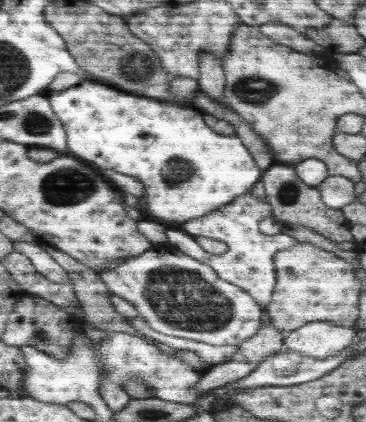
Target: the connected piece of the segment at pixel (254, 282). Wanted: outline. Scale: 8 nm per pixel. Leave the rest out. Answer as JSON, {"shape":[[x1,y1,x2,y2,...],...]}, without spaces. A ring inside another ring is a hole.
{"shape":[[249,192,237,197,234,201,230,201,228,205,222,205,220,209,216,209,204,217,184,221,182,223,184,232,168,228,166,232,167,242,174,246,174,249,201,263,208,264,218,274,218,277,229,280,230,283,249,293,259,307,264,310,271,302,271,295,274,286,276,286,274,256,278,251,288,249,298,242,286,233,279,235,263,235,260,233,258,225,264,217,272,217,272,209,268,205,268,201,254,197],[192,236,224,241,228,245,228,249,222,255,214,255,204,251]]}

